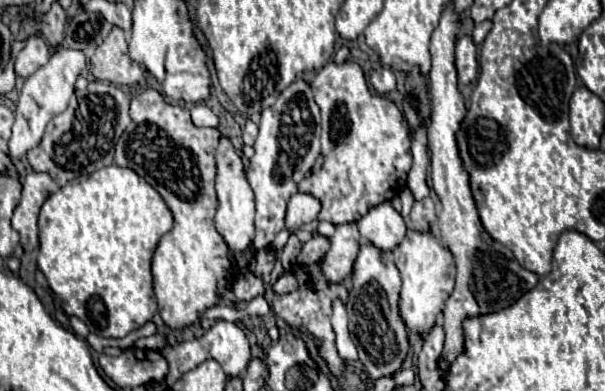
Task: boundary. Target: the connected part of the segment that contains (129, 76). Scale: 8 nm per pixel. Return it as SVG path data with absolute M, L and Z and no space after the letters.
M112 28L108 38L96 48L94 56L90 58L90 72L98 80L108 80L120 86L138 84L138 80L142 78L142 70L130 58L128 44L120 28Z

